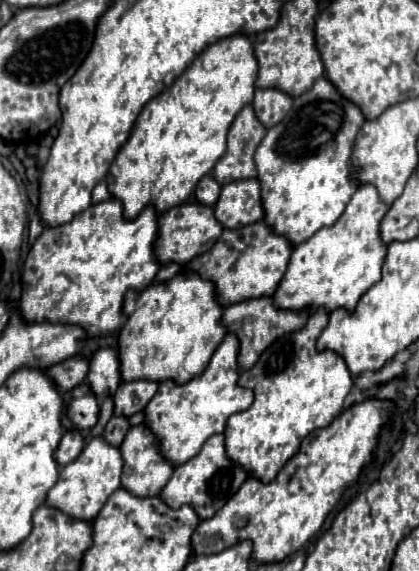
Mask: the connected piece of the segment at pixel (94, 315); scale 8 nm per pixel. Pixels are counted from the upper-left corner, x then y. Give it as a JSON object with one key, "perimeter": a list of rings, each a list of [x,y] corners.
{"perimeter":[[[119,200],[89,206],[67,224],[45,226],[23,266],[19,316],[25,322],[67,322],[71,326],[83,326],[87,338],[119,330],[125,322],[121,312],[125,292],[145,290],[159,270],[153,254],[155,238],[155,208],[147,206],[135,220],[125,220]]]}

